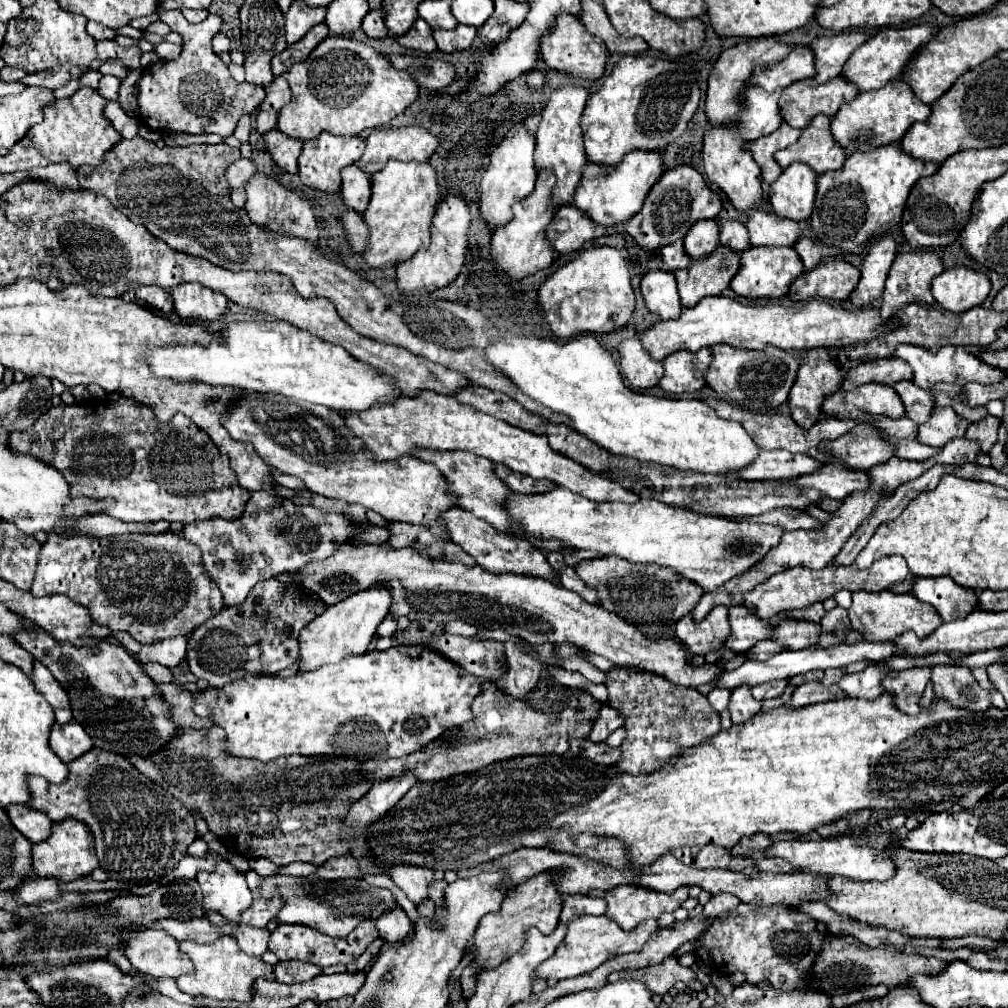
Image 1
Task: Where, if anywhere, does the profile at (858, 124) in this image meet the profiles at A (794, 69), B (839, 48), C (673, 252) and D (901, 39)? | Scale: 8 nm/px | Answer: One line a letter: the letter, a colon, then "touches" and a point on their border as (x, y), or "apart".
A: apart
B: apart
C: apart
D: touches (878, 88)

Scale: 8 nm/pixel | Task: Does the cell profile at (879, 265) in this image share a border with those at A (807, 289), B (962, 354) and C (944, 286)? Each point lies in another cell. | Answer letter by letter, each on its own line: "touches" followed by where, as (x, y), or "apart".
A: touches (857, 283)
B: apart
C: apart

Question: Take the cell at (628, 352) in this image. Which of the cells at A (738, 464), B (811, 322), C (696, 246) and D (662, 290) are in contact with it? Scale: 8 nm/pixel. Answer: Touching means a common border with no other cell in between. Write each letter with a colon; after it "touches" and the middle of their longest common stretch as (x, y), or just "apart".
A: touches (624, 378)
B: touches (647, 351)
C: apart
D: apart

